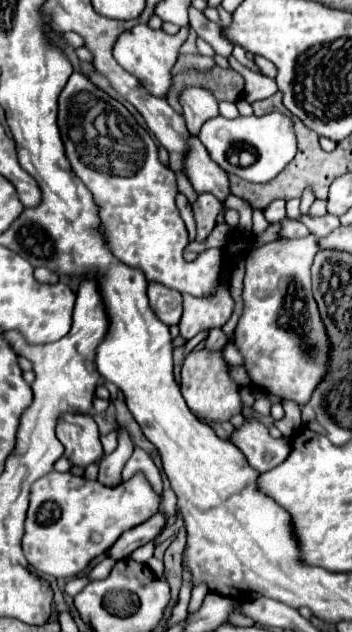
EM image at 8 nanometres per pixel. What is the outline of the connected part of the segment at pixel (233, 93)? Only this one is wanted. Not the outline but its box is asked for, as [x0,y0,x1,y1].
[172,66,244,100]

